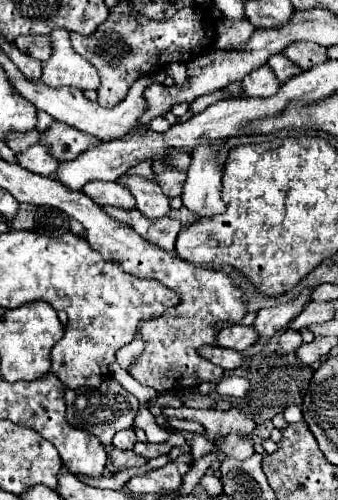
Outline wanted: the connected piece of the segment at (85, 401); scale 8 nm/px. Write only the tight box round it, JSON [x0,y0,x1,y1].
[65,377,139,445]

